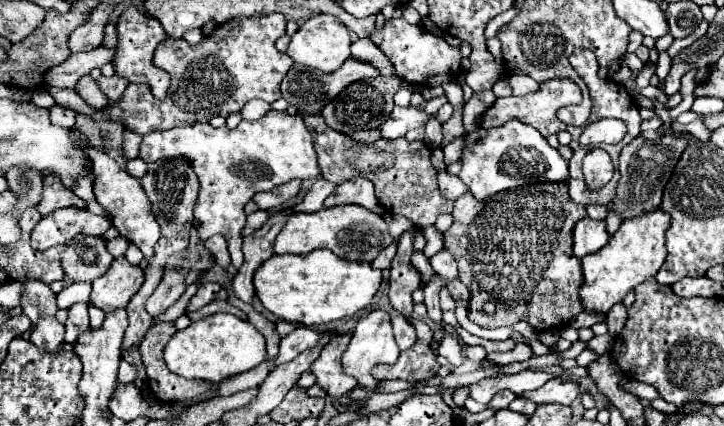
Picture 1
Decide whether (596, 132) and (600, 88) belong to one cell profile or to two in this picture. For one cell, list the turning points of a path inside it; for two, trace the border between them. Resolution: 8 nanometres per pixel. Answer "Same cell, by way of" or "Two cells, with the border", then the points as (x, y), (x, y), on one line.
Two cells, with the border (588, 124), (599, 121), (602, 118), (617, 118), (626, 123), (626, 134), (618, 143), (602, 144), (601, 147)

